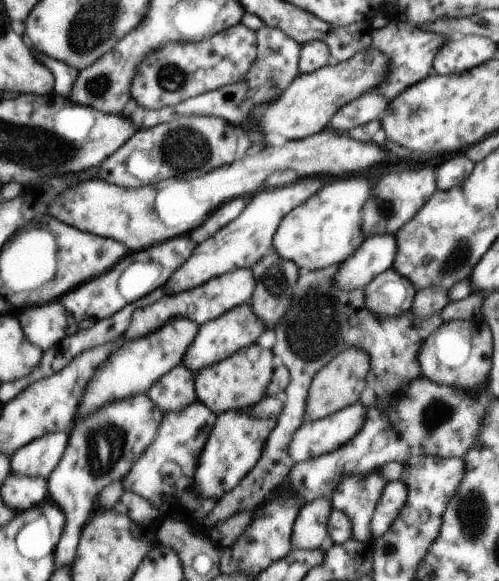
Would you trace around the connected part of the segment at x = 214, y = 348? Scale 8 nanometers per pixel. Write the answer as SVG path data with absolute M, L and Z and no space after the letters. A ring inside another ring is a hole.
M249 304L232 308L219 318L198 326L198 334L195 335L190 348L183 355L182 361L182 365L187 367L192 375L198 374L200 370L207 369L207 367L214 366L215 363L222 362L223 359L230 357L238 350L252 348L258 335L264 331L263 321L255 315Z

